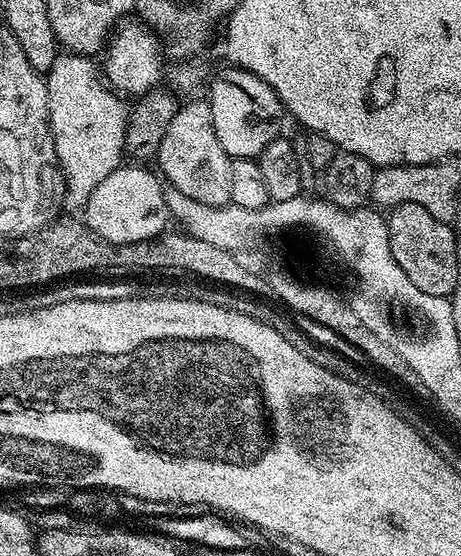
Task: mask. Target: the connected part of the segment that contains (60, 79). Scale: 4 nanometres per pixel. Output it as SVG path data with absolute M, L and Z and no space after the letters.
M60 53L46 72L48 120L52 126L56 156L64 170L63 210L68 213L87 207L94 189L98 189L100 182L121 166L123 159L120 158L126 155L126 107L120 104L121 96L101 82L97 64L95 67L92 62L87 55Z

